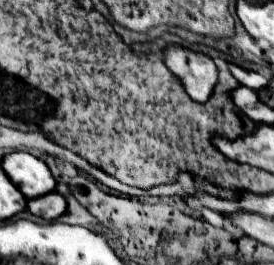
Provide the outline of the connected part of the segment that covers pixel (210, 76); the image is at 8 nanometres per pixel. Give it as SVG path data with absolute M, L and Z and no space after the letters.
M171 46L165 50L165 64L195 102L207 102L211 98L217 86L217 66L209 56Z

